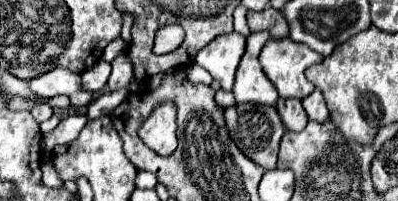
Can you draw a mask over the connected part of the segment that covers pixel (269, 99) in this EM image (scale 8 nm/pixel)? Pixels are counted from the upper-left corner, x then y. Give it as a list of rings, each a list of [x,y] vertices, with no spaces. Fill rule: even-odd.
[[[257,32],[247,36],[247,50],[239,62],[233,84],[233,94],[237,102],[257,102],[275,106],[277,90],[259,64],[259,52],[269,38],[269,32]]]

